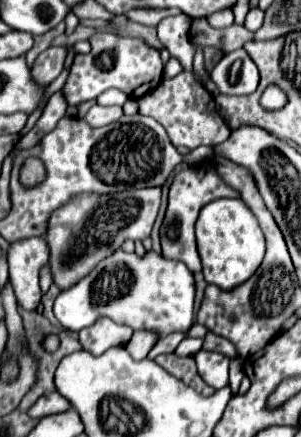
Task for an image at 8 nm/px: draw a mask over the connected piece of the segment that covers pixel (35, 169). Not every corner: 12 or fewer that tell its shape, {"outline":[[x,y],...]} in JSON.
{"outline":[[29,158],[21,170],[25,186],[35,186],[45,178],[43,164]]}

